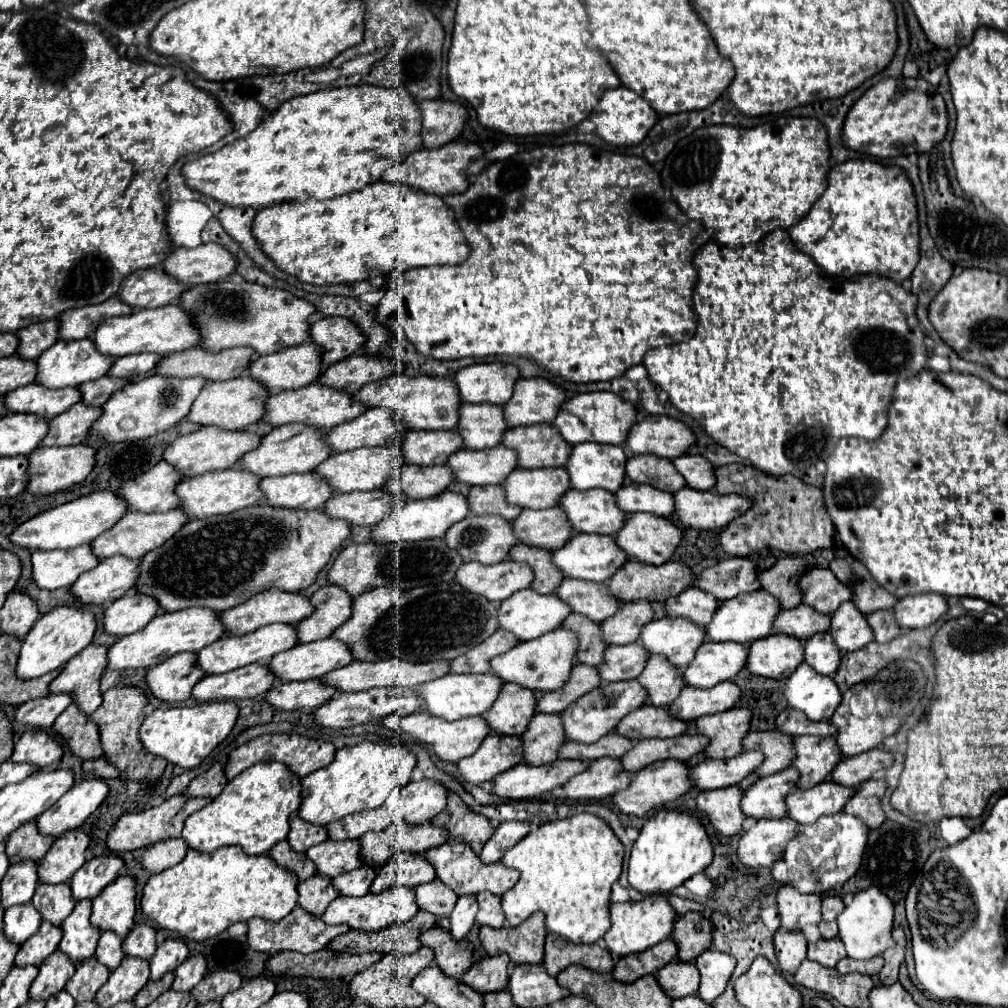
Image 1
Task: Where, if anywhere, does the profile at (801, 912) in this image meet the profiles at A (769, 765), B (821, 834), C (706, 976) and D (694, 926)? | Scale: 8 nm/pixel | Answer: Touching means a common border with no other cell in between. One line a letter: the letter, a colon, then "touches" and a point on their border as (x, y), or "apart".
A: apart
B: touches (799, 890)
C: apart
D: apart

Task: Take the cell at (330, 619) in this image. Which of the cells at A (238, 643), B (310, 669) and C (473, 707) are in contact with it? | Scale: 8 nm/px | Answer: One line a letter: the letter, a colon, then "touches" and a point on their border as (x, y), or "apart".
A: touches (296, 633)
B: touches (315, 640)
C: apart

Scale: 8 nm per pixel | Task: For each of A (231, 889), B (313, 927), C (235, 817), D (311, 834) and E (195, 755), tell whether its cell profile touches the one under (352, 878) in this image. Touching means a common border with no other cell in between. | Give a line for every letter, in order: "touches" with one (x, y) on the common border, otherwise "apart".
A: apart
B: apart
C: apart
D: apart
E: apart

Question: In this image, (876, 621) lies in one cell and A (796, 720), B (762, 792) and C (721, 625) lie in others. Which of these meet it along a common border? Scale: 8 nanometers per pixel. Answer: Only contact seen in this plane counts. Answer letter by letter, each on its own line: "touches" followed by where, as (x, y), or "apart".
A: apart
B: apart
C: apart

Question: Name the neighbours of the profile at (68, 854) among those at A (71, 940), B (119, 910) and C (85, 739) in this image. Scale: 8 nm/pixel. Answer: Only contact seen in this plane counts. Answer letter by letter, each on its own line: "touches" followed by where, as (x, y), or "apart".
A: apart
B: apart
C: apart

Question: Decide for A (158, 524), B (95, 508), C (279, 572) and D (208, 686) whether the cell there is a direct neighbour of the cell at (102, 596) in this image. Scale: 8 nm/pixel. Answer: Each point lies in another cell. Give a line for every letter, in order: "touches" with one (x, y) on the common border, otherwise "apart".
A: touches (121, 554)
B: apart
C: touches (139, 574)
D: apart

